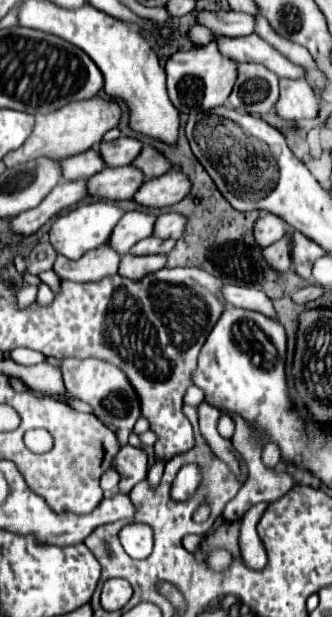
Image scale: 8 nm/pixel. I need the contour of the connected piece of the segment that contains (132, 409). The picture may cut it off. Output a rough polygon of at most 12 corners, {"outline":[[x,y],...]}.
{"outline":[[64,359],[66,391],[116,427],[120,447],[140,401],[112,363]]}

